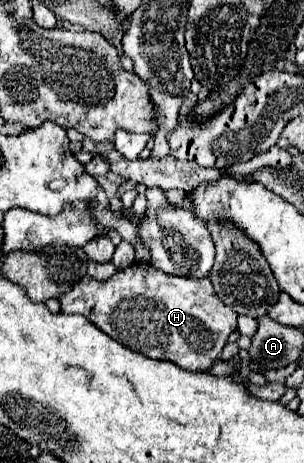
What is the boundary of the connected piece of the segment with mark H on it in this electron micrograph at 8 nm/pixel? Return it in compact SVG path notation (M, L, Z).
M142 262L116 270L116 274L104 282L84 276L58 300L64 314L86 316L94 326L126 348L154 360L170 360L190 372L206 372L220 360L230 332L236 330L238 316L216 296L208 278L166 276L152 264Z

